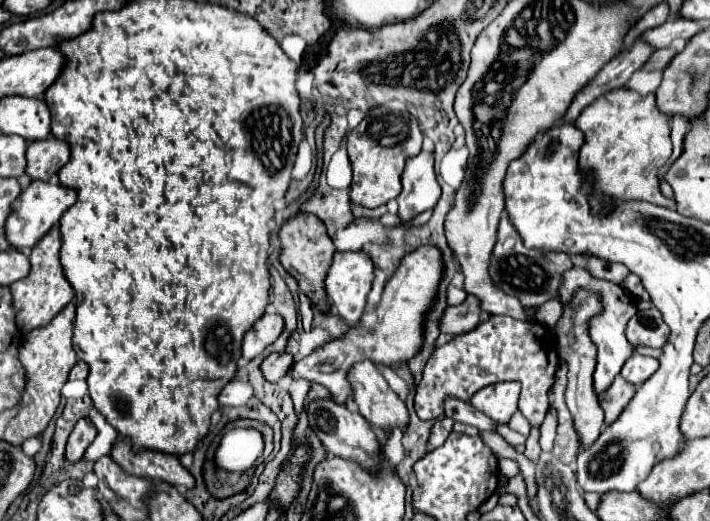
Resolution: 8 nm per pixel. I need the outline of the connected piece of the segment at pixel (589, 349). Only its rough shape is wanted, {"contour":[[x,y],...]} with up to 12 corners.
{"contour":[[579,290],[553,330],[569,366],[565,392],[583,450],[603,428],[591,384],[597,348],[587,320],[601,312]]}

